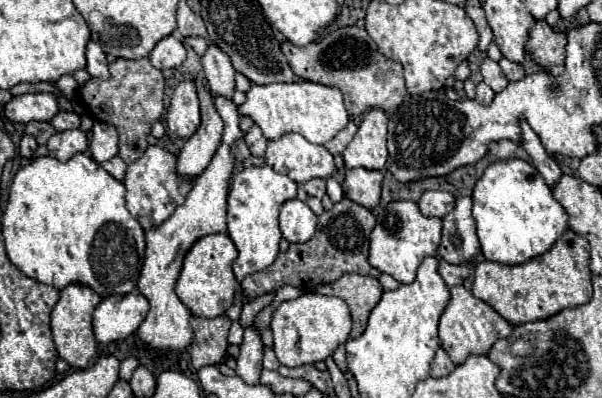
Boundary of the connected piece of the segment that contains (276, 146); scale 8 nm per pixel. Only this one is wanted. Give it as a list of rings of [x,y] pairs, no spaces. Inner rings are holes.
[[[298,133],[268,141],[264,159],[276,173],[282,173],[296,183],[306,183],[314,177],[328,179],[334,175],[332,155],[322,145],[312,145]]]

